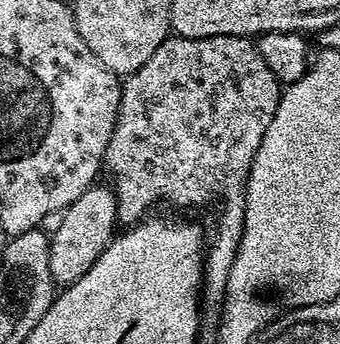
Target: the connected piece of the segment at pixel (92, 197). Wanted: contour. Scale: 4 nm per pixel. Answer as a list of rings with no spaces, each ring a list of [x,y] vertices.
[[[92,186],[76,198],[61,213],[58,225],[50,236],[50,253],[48,254],[48,266],[55,285],[72,286],[82,279],[84,274],[92,270],[98,259],[106,254],[106,248],[110,241],[115,239],[114,224],[119,223],[118,197],[114,195],[114,189],[110,186],[98,188]]]

